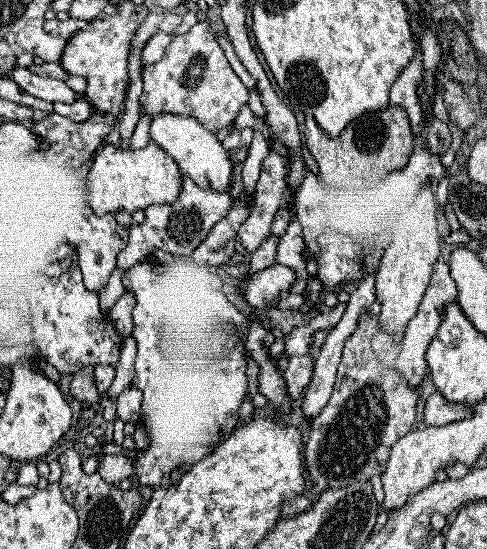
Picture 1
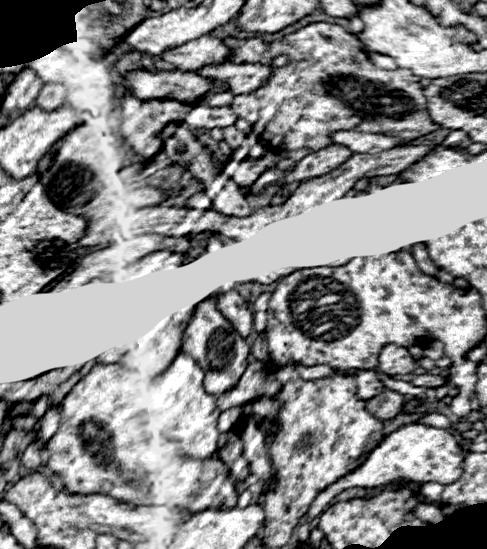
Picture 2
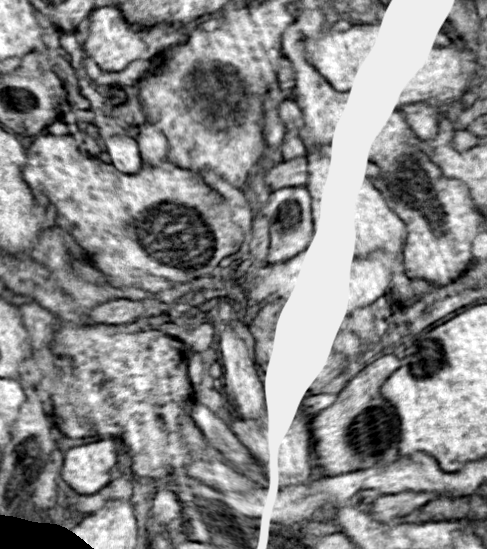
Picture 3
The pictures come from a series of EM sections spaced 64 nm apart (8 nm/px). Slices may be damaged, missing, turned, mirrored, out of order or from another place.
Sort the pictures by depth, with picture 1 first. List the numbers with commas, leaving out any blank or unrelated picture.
1, 2, 3

